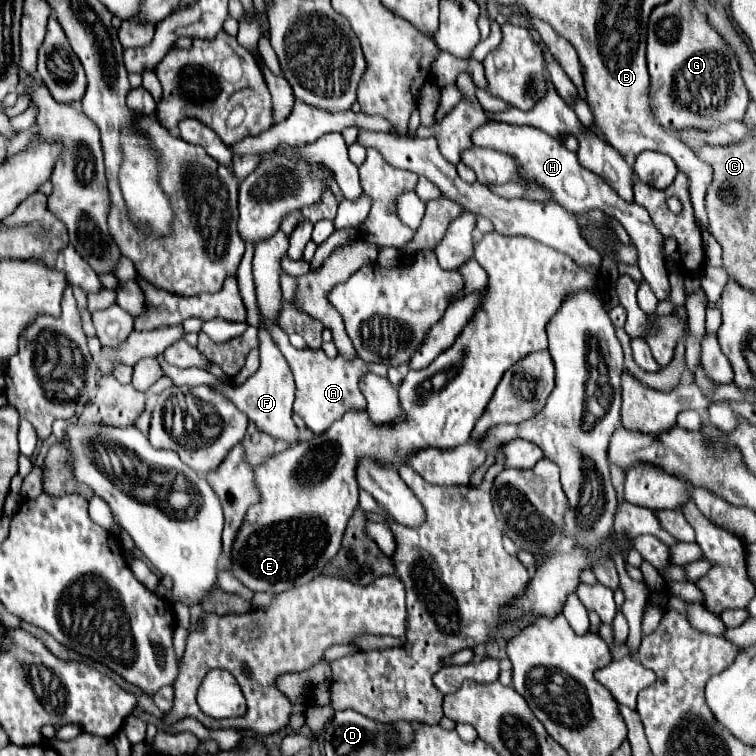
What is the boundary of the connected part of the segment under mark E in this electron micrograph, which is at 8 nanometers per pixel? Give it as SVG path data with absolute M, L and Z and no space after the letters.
M489 232L483 234L479 242L475 242L475 260L487 272L483 300L479 302L471 320L459 332L457 340L445 352L441 352L427 368L409 370L409 374L405 376L399 388L399 400L407 412L405 422L377 426L369 420L367 412L355 412L353 416L345 416L345 420L337 420L337 424L333 424L333 428L329 428L325 436L315 436L309 442L299 442L297 446L287 448L253 468L259 502L249 506L243 518L243 524L233 542L229 566L229 572L243 586L253 592L279 594L295 586L307 584L317 574L321 574L325 564L337 554L347 520L359 504L359 488L353 476L353 468L357 468L357 460L361 456L373 456L375 460L399 466L411 452L423 448L447 450L465 444L505 370L531 352L547 350L545 326L559 312L563 300L579 290L591 290L597 298L603 296L599 272L593 272L593 268L579 268L569 256L561 256L561 252L553 248L535 244L535 240L525 240L517 236L507 238L497 232Z

